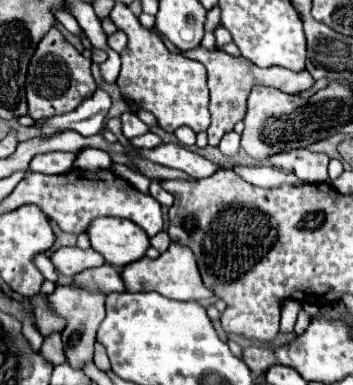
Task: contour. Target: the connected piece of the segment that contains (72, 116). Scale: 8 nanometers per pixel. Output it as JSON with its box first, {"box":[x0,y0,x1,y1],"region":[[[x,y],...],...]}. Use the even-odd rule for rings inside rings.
{"box":[39,88,111,138],"region":[[[97,88],[97,92],[91,98],[85,98],[73,112],[51,116],[49,120],[43,120],[39,138],[51,138],[65,130],[75,130],[81,136],[93,136],[99,134],[103,128],[103,122],[107,118],[111,106],[111,98],[105,90]]]}

